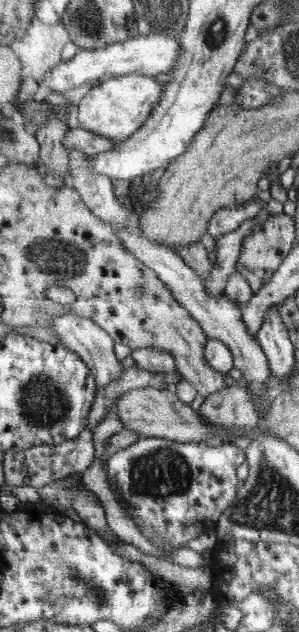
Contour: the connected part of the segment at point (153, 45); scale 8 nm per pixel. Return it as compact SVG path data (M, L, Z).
M148 34L140 39L128 39L124 43L112 44L102 49L80 50L74 58L48 72L46 82L56 90L68 90L72 86L96 82L98 78L105 80L130 73L154 77L158 74L169 74L176 68L180 58L181 45L170 35Z

